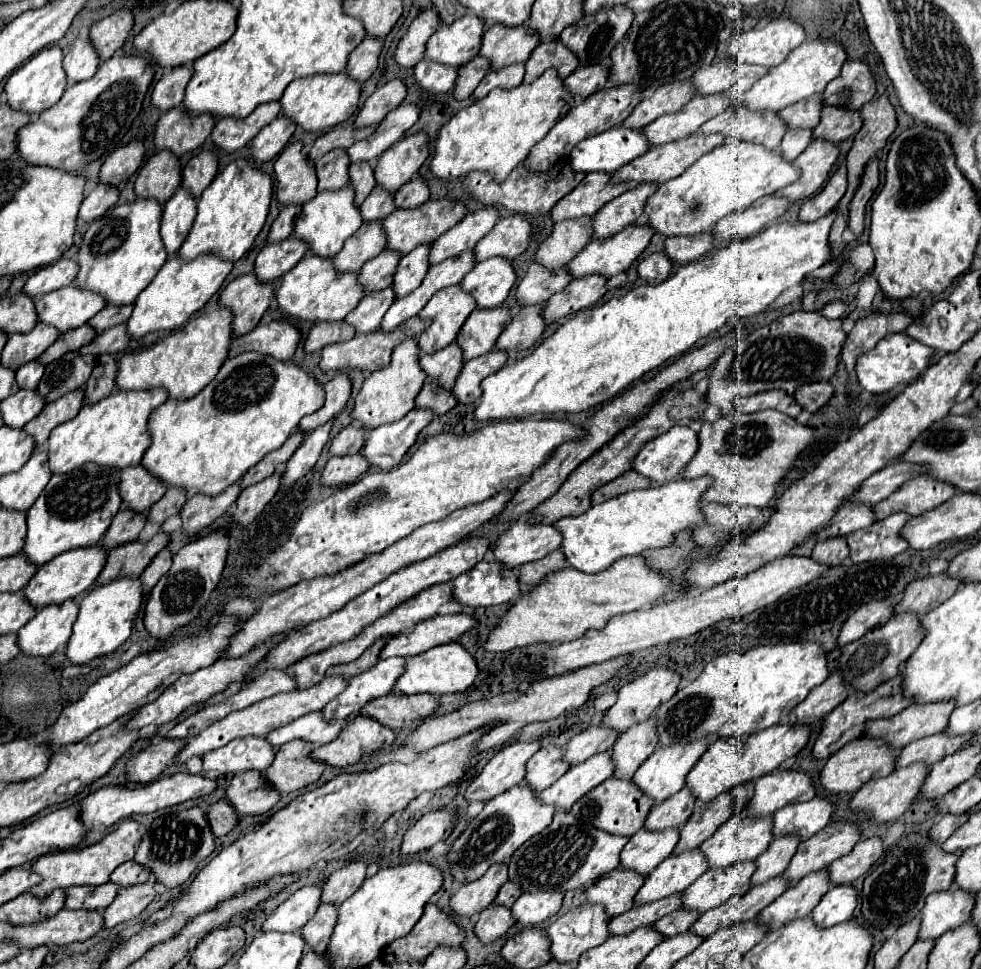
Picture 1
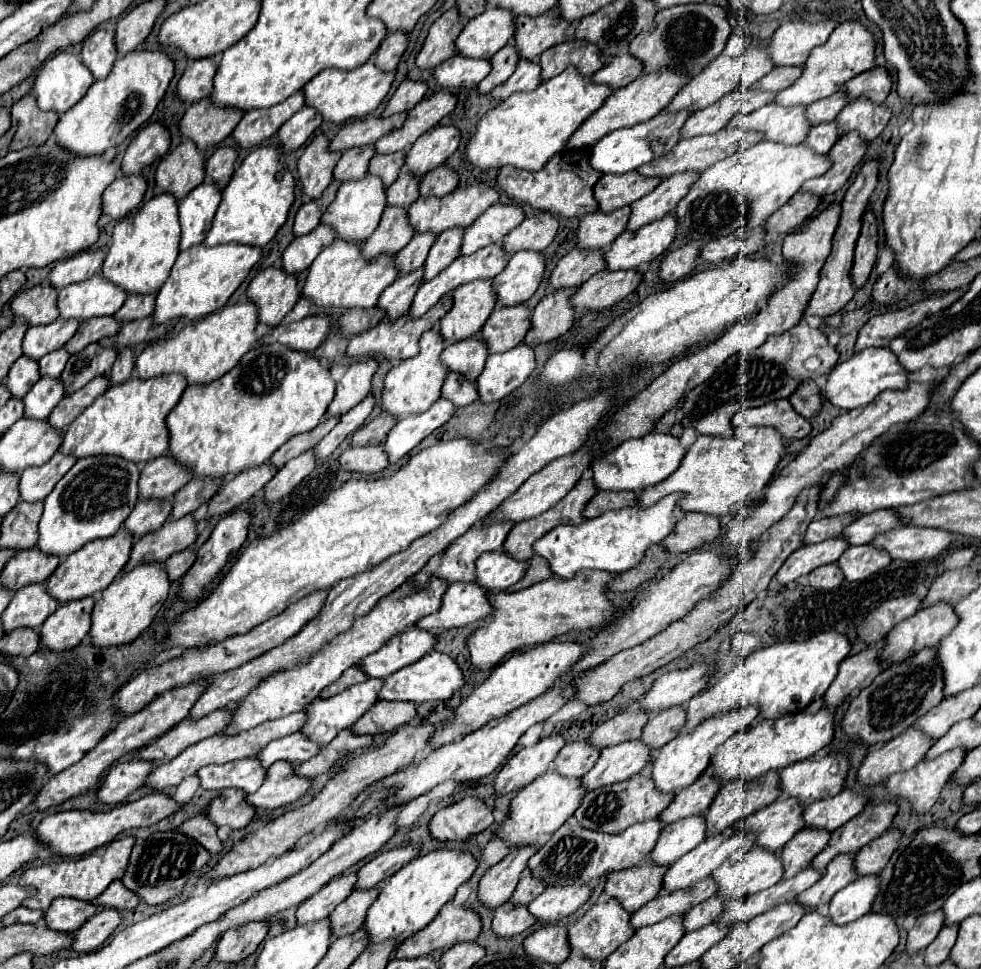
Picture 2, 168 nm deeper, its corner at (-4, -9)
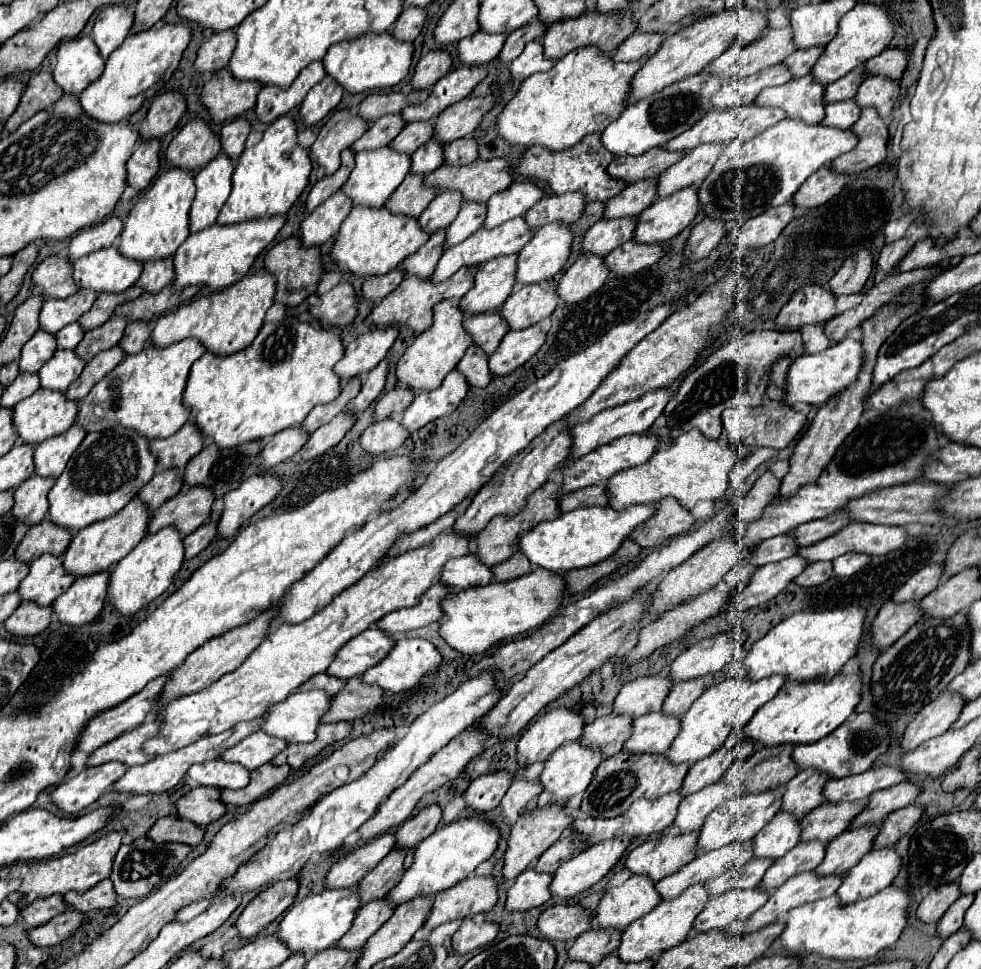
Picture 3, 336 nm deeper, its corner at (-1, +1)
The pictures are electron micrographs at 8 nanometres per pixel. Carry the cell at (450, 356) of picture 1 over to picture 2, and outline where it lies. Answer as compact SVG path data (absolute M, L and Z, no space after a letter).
M480 336L462 340L460 344L450 344L440 354L440 362L448 368L448 372L456 372L464 376L468 382L474 382L478 378L486 358L488 350Z

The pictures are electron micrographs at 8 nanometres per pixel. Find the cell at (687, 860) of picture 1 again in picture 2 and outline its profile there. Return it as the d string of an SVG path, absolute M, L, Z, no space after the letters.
M732 828L718 836L706 838L694 850L676 860L664 874L664 882L658 896L666 896L676 890L694 886L698 880L708 878L738 848L752 848L752 836L728 836L728 832L732 832Z

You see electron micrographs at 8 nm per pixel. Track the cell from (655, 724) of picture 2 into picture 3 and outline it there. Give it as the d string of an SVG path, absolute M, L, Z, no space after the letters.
M695 678L695 680L685 680L685 682L675 682L667 700L663 702L663 712L669 716L683 716L691 704L707 690L705 678Z

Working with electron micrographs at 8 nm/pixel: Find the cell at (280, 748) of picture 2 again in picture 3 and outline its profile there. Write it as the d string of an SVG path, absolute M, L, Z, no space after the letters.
M253 732L235 746L223 750L219 758L225 762L237 762L247 770L255 770L261 764L269 762L275 754L279 754L283 746L287 746L287 742L281 742L281 738L269 738L267 734Z

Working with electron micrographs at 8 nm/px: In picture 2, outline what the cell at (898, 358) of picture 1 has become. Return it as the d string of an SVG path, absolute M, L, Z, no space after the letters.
M868 348L832 368L832 372L828 374L828 384L822 390L822 396L838 408L852 410L868 406L884 390L904 390L908 388L908 384L910 384L908 370L898 362L898 356L890 348Z

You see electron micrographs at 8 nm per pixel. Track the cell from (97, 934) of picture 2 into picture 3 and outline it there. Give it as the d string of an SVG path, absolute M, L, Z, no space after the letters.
M69 908L67 912L59 914L57 918L49 920L47 924L27 930L27 936L39 948L55 946L55 944L61 944L63 940L67 940L69 934L73 934L81 926L81 922L83 922L83 914Z

